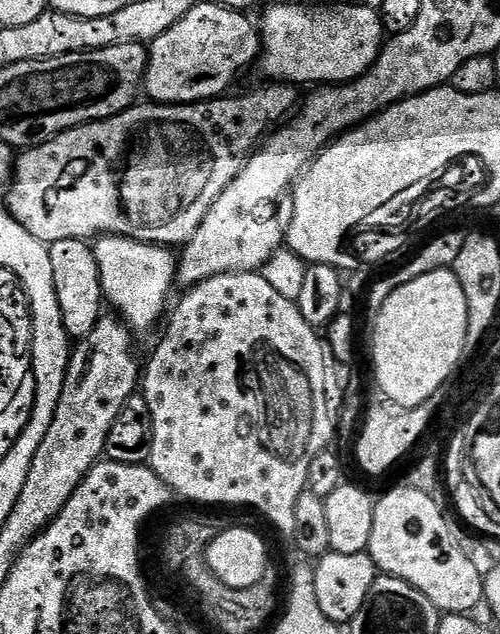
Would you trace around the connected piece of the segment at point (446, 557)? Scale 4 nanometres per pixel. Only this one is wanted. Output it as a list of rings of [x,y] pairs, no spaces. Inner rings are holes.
[[[399,484],[382,499],[376,501],[373,512],[373,532],[367,545],[371,558],[380,575],[388,578],[400,578],[409,583],[417,592],[429,596],[429,600],[444,615],[467,614],[478,601],[484,599],[484,575],[473,568],[473,563],[465,557],[465,552],[457,548],[455,534],[447,527],[447,518],[443,510],[434,502],[432,495],[425,490],[414,490],[405,484]]]

